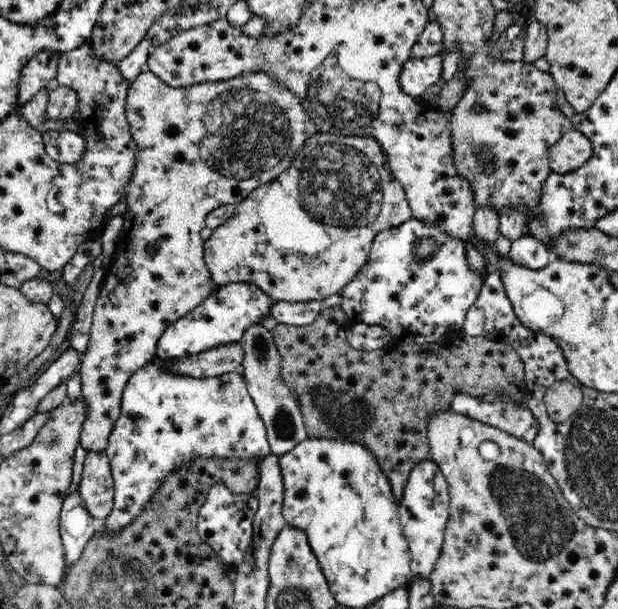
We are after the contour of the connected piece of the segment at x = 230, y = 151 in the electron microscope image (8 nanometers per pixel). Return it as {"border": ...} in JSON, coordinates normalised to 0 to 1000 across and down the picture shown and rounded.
{"border":[[[246,117],[227,120],[218,133],[214,133],[206,149],[204,159],[204,192],[209,205],[209,218],[214,220],[215,235],[220,236],[220,278],[214,281],[210,302],[204,302],[201,325],[204,328],[206,348],[197,353],[199,371],[193,381],[191,394],[186,401],[183,427],[168,448],[184,452],[191,458],[193,470],[186,475],[163,471],[154,498],[149,534],[146,534],[146,557],[138,580],[129,593],[131,652],[138,655],[141,683],[131,708],[131,732],[142,742],[168,742],[175,731],[175,719],[180,713],[186,691],[194,685],[194,663],[199,639],[207,629],[209,619],[233,598],[252,589],[254,563],[265,542],[278,534],[298,517],[304,517],[311,507],[324,501],[332,488],[337,488],[351,468],[341,461],[333,427],[330,425],[330,394],[324,391],[324,378],[332,373],[332,360],[337,350],[351,340],[388,333],[401,323],[401,319],[424,302],[435,300],[451,291],[482,255],[484,245],[492,233],[510,218],[515,209],[498,194],[487,169],[487,161],[481,159],[460,135],[451,135],[442,123],[424,117],[385,123],[375,130],[362,133],[333,133],[304,143],[283,144],[265,133],[261,133]]]}

